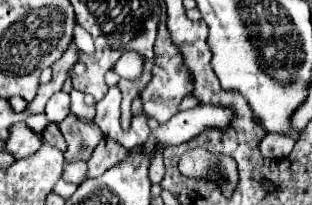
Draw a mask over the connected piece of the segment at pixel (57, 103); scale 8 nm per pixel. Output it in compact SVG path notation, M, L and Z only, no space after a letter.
M54 93L50 97L50 101L46 103L46 109L44 109L48 121L54 121L54 123L60 123L68 113L70 113L70 95L68 93Z

